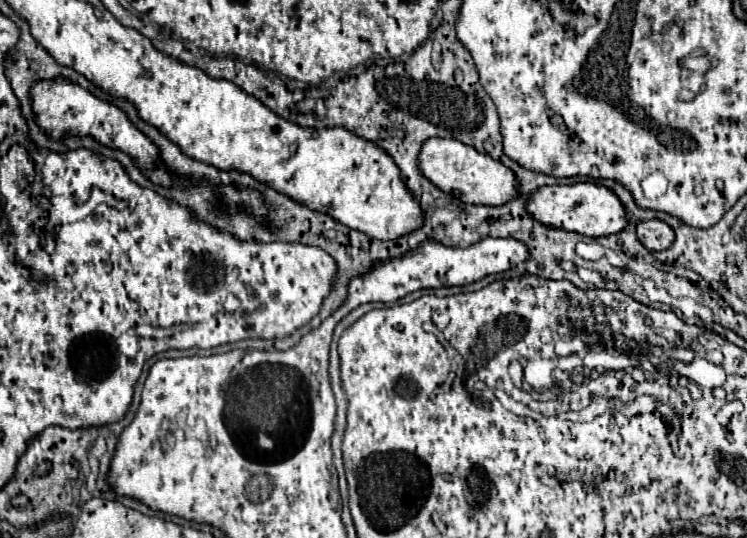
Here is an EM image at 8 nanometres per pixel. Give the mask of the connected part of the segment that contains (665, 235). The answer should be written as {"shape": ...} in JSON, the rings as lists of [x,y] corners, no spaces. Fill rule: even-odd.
{"shape":[[[660,219],[638,223],[636,233],[638,233],[638,241],[642,241],[642,245],[648,251],[664,251],[674,241],[674,231]]]}

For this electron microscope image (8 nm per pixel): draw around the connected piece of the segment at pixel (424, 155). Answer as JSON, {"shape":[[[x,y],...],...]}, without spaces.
{"shape":[[[426,139],[418,153],[418,169],[422,169],[422,175],[432,181],[438,189],[462,203],[504,205],[520,195],[518,179],[508,167],[456,139]]]}

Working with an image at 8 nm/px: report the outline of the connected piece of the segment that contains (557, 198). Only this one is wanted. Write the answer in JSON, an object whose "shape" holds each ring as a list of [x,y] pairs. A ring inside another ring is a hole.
{"shape":[[[594,183],[540,187],[526,199],[526,213],[530,213],[530,217],[534,217],[538,223],[574,231],[586,237],[604,237],[622,231],[628,223],[628,217],[626,211],[620,211],[620,207],[618,197],[610,189]]]}

